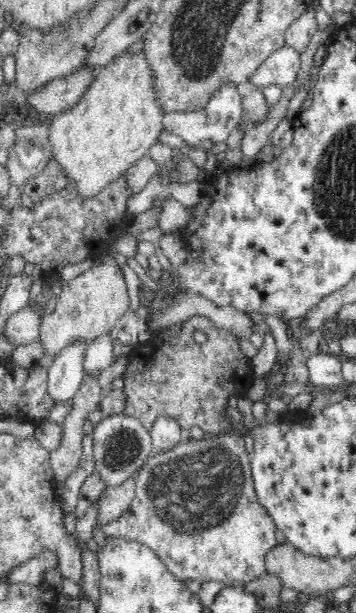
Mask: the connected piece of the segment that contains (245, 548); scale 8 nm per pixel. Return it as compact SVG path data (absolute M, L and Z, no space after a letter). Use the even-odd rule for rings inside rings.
M228 429L202 440L185 437L167 451L148 455L135 472L134 479L136 488L132 502L121 515L100 527L105 535L133 539L150 546L179 582L238 582L246 585L267 574L267 556L279 546L278 528L256 495L250 457L240 430Z

